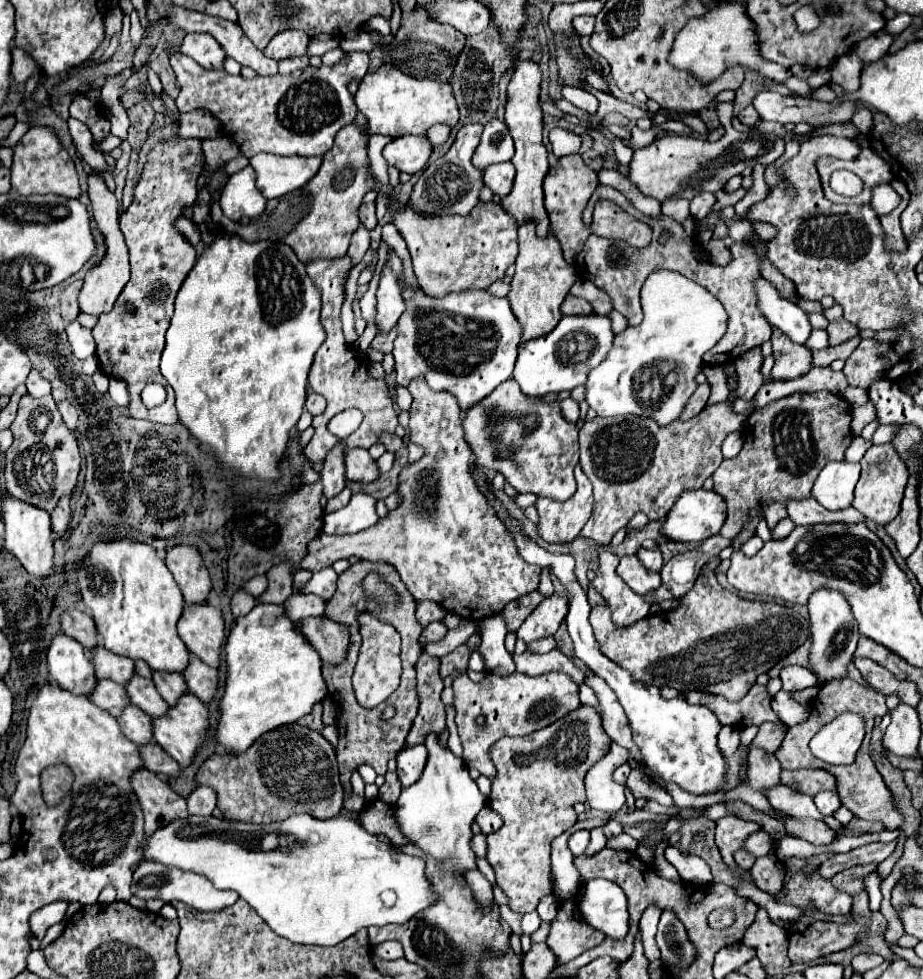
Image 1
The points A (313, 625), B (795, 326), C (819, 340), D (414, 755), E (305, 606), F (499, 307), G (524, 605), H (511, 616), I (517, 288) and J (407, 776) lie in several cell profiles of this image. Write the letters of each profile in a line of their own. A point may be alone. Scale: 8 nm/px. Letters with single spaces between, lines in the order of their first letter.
A
B
C
D J
E
F
G H
I

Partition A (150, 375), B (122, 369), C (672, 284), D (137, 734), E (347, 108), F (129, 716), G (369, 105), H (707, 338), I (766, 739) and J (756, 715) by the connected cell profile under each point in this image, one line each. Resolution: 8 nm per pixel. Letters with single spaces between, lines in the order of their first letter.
A B
C H
D F
E
G
I
J

